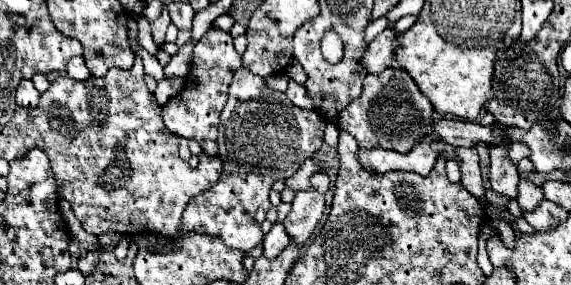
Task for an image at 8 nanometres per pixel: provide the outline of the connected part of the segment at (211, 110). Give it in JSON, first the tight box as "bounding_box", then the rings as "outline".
{"bounding_box":[162,26,242,154],"outline":[[[210,26],[194,46],[192,68],[190,74],[186,76],[186,84],[182,92],[172,96],[170,102],[162,108],[162,118],[166,128],[172,134],[180,134],[184,138],[196,138],[204,152],[218,154],[218,146],[216,146],[218,120],[228,100],[228,84],[232,80],[232,74],[240,66],[242,66],[242,56],[232,46],[232,34],[216,26]]]}

